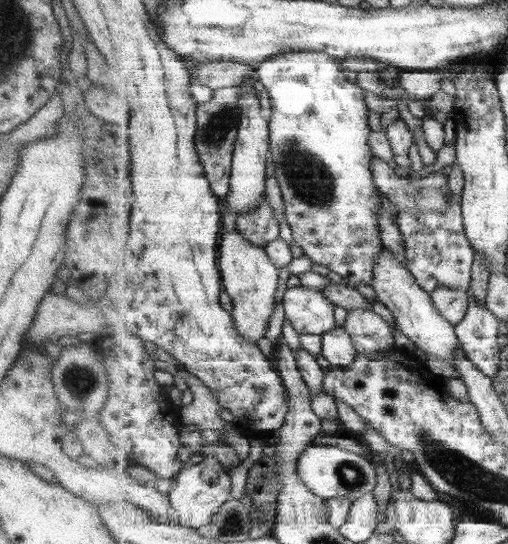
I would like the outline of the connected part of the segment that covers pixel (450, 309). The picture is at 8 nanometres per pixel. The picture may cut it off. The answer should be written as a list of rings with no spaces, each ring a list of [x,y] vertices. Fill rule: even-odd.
[[[438,287],[431,294],[442,315],[452,322],[454,326],[464,321],[471,304],[468,291],[450,289],[450,287]]]

